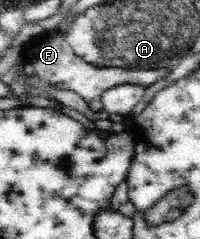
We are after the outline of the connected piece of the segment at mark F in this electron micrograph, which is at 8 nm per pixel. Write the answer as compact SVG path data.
M57 30L47 31L42 35L39 34L27 44L21 46L20 58L25 63L25 68L34 71L34 74L39 78L59 90L75 92L93 111L102 108L102 95L109 91L109 88L121 86L120 84L141 84L147 88L160 76L165 76L171 71L171 68L137 71L121 67L96 67L78 57L73 47L65 40L65 36L65 31L60 33Z

